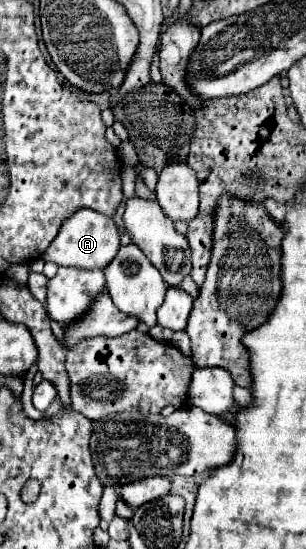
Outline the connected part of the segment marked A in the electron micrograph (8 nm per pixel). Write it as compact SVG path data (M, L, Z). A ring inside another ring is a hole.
M77 209L67 221L63 221L61 231L55 241L41 255L43 261L53 261L63 267L83 267L83 269L103 269L113 261L119 251L119 227L107 215L95 213L93 209Z

